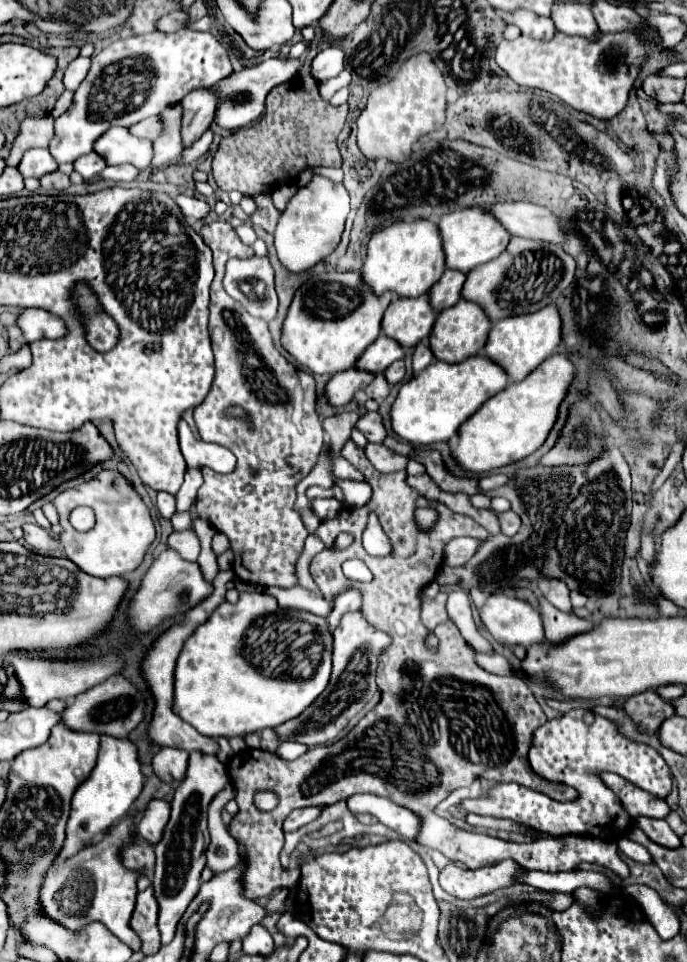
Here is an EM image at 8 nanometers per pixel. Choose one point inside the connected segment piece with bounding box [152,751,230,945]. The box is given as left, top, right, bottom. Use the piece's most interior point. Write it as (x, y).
(180, 858)

